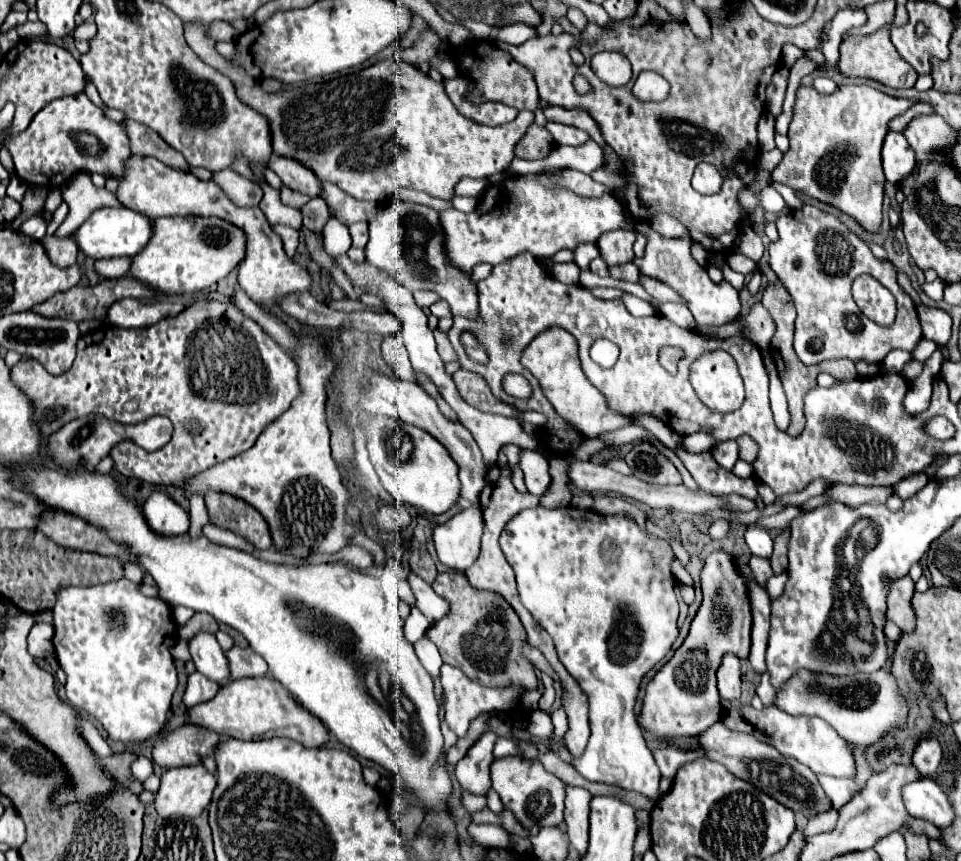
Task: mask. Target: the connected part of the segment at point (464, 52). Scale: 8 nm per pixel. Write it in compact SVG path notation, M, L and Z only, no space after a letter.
M472 40L462 46L452 46L450 54L456 60L458 72L474 84L466 96L470 104L502 102L518 110L536 110L540 96L538 96L534 74L522 64L518 64L512 56L508 56L508 52L502 52L496 44L484 42L484 40Z

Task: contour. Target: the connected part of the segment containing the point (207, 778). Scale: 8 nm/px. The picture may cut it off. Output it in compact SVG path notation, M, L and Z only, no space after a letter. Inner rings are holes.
M202 764L170 768L162 774L156 792L156 812L160 816L198 816L212 800L216 776Z

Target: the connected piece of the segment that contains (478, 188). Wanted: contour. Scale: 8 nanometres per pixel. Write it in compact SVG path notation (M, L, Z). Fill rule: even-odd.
M463 178L455 186L455 195L479 196L489 186L487 179Z

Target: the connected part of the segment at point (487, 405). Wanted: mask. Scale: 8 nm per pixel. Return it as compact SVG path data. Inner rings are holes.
M458 370L452 376L460 396L474 408L482 410L482 412L490 412L490 414L500 414L500 416L510 416L516 418L520 412L512 410L510 404L504 404L500 400L496 400L496 396L492 396L492 390L488 388L488 384L484 384L482 376L476 376L474 372L468 370Z

